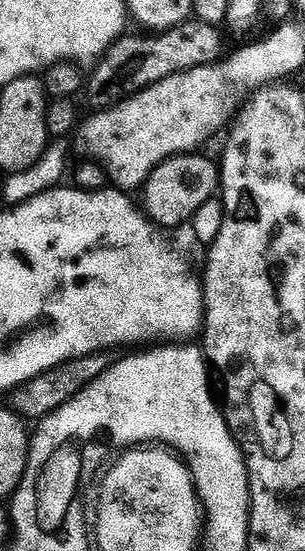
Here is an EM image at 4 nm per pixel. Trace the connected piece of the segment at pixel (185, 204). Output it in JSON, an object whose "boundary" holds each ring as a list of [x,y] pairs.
{"boundary":[[[183,154],[171,156],[160,166],[156,166],[147,178],[144,185],[146,192],[146,204],[144,208],[147,213],[159,225],[168,228],[178,228],[182,223],[193,221],[196,210],[204,206],[204,202],[215,199],[220,188],[220,168],[206,156],[199,154]]]}

